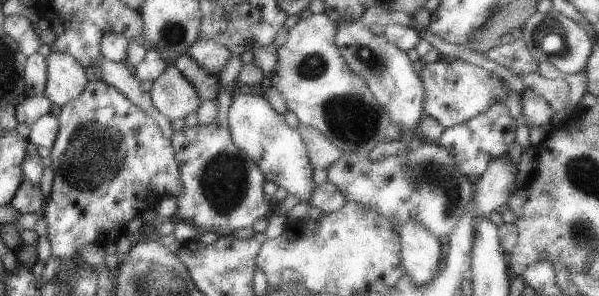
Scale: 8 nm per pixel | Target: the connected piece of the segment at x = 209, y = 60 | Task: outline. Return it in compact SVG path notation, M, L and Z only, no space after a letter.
M197 40L188 52L188 56L193 58L199 66L203 66L205 72L220 76L231 58L231 52L215 40Z

